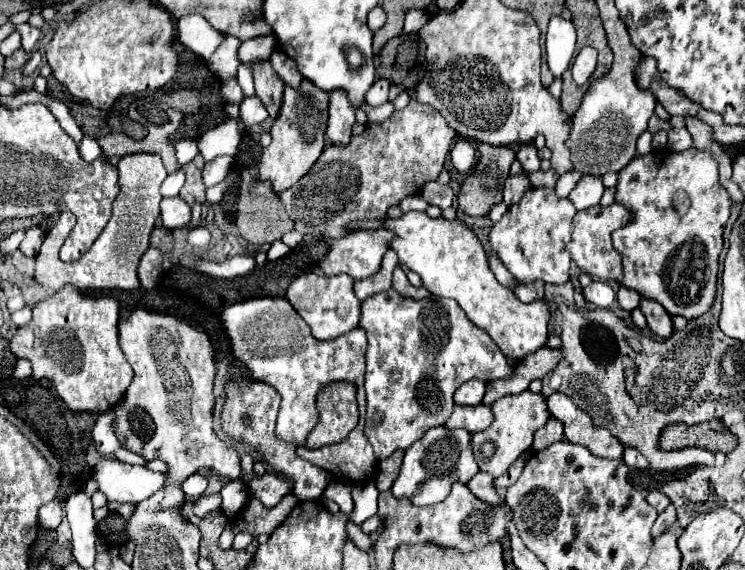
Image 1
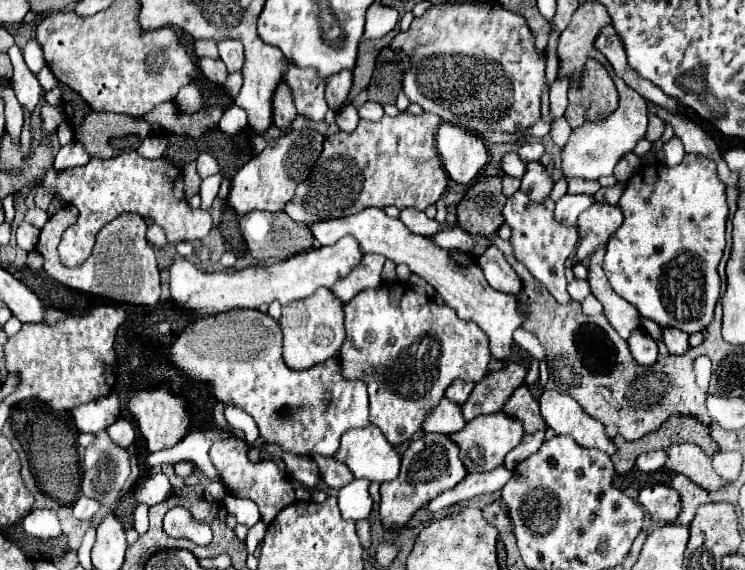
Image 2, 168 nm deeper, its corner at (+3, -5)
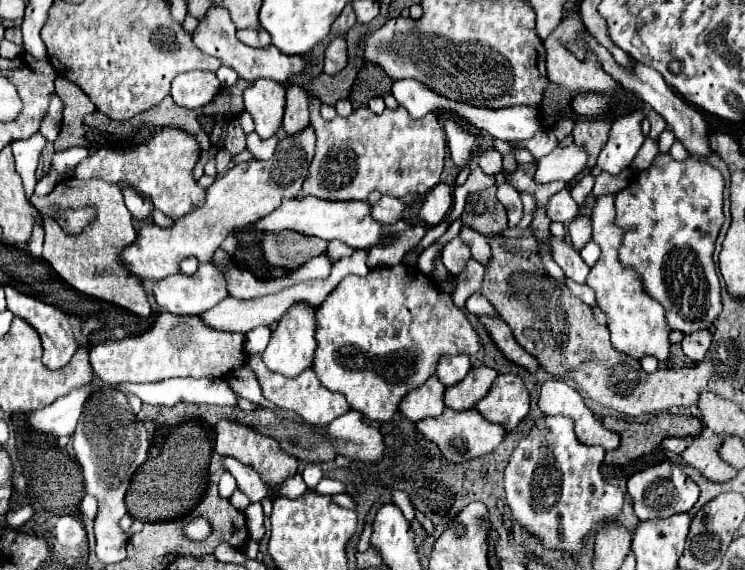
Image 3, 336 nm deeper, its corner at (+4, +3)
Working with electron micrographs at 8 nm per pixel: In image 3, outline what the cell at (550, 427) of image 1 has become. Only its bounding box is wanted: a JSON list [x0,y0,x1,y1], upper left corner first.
[474,374,530,432]

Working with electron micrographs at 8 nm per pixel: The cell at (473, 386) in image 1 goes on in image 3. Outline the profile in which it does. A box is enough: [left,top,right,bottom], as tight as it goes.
[436,356,472,386]

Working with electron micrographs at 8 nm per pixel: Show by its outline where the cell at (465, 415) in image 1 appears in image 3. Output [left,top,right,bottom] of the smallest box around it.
[400,376,446,422]

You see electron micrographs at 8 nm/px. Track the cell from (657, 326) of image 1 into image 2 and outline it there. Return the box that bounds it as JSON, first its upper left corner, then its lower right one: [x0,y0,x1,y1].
[663,328,689,354]

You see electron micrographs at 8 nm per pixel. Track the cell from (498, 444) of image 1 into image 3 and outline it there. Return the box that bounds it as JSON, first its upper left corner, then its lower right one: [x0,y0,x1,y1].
[416,408,506,464]

